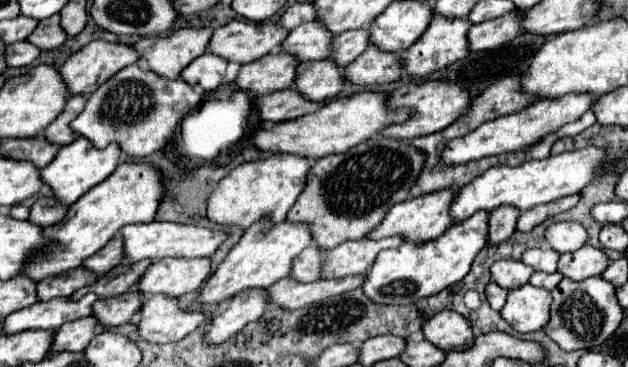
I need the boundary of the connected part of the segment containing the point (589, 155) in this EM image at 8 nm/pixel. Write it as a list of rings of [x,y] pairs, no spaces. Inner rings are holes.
[[[588,146],[582,150],[548,156],[544,160],[528,160],[514,168],[512,166],[492,166],[482,176],[474,178],[470,184],[462,186],[458,190],[458,194],[452,198],[452,204],[450,204],[452,224],[464,222],[478,210],[492,212],[500,206],[514,206],[524,212],[538,204],[554,202],[554,200],[570,196],[570,194],[580,194],[582,188],[586,184],[590,184],[592,178],[596,176],[596,172],[600,170],[602,160],[604,160],[602,148]]]

